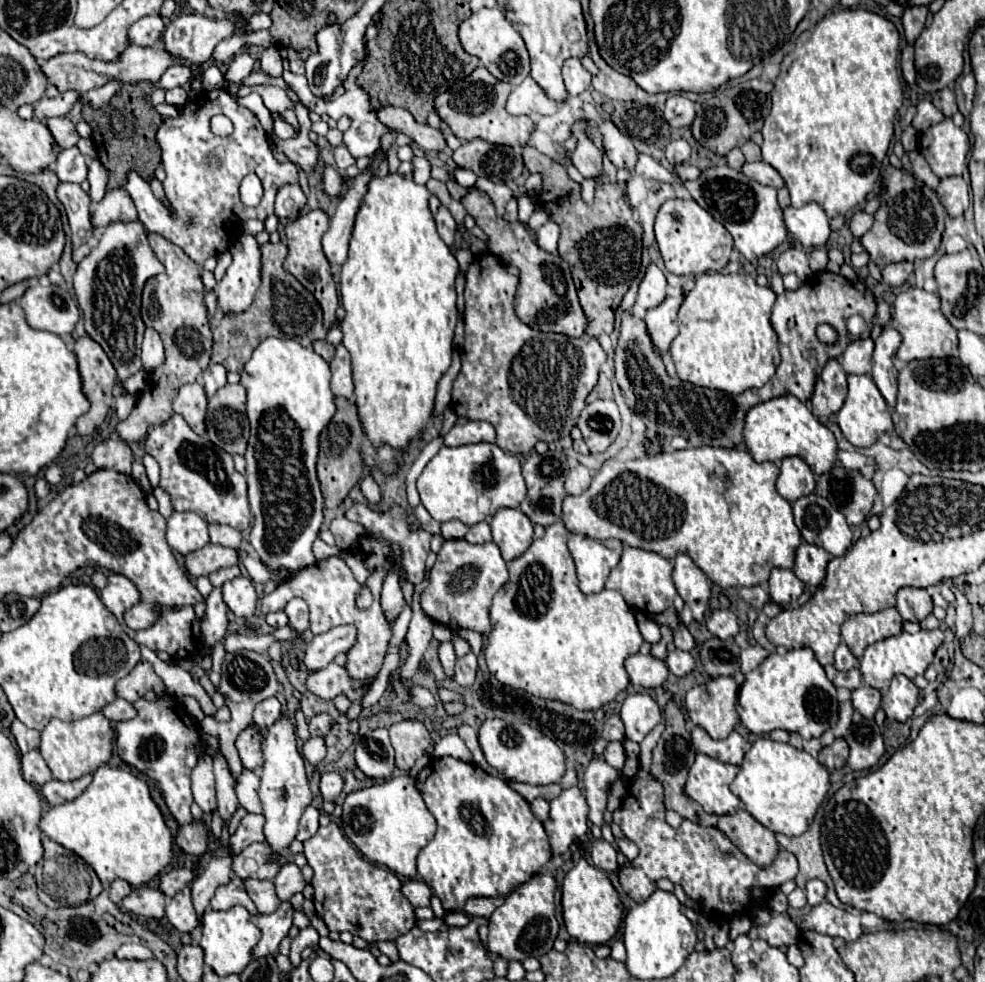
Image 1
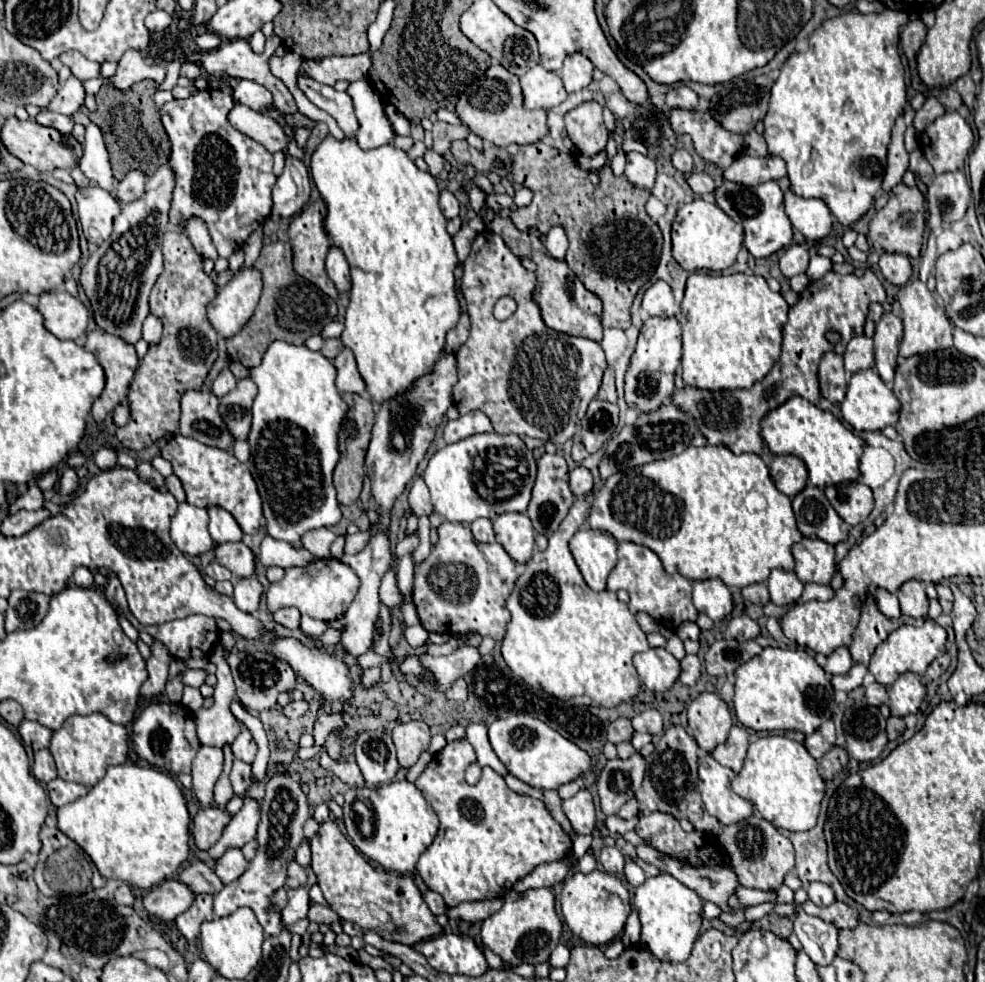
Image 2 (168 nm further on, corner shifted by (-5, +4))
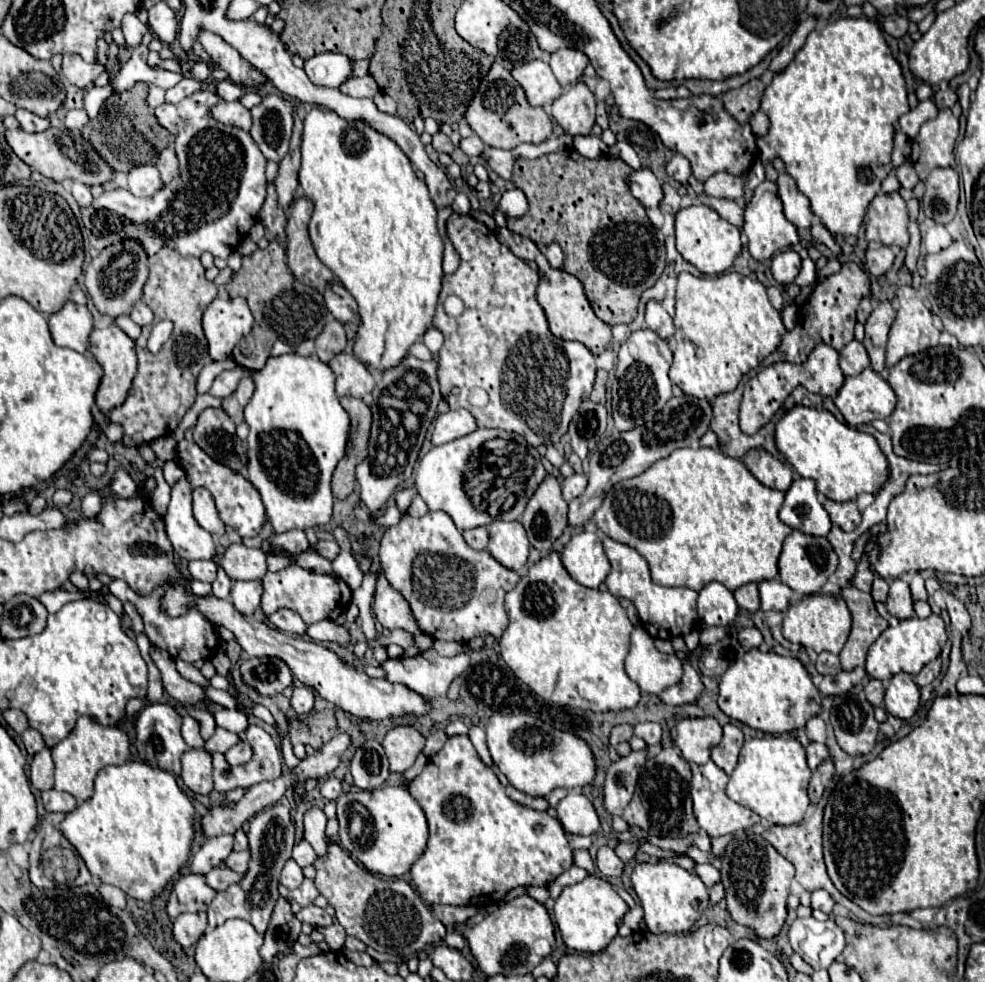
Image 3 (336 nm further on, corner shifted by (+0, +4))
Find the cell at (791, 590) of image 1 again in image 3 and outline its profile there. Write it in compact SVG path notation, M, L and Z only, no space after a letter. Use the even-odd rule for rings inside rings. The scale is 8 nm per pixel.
M763 580L759 582L759 594L761 594L761 610L777 610L783 612L791 604L793 590L785 586L781 580Z

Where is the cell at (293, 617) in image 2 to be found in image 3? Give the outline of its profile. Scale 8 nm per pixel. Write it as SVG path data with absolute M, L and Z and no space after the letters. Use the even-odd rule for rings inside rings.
M277 610L273 616L269 616L269 622L275 624L277 630L287 632L287 634L299 634L299 636L303 636L307 632L307 624L293 610Z

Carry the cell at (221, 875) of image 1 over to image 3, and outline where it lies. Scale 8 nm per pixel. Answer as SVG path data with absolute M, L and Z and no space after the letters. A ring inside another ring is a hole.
M249 848L247 850L241 850L241 852L231 852L225 860L225 864L235 870L235 872L245 872L247 866L249 866L249 860L251 860L251 852Z

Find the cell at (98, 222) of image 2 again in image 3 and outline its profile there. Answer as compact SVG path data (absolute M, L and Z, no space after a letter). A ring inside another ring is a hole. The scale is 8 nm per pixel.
M199 90L177 104L161 104L155 116L163 128L173 132L181 174L167 188L149 198L135 200L129 190L105 190L89 208L81 208L87 238L93 248L103 250L115 242L143 242L147 256L167 246L183 256L201 256L205 250L227 258L257 222L267 196L265 156L249 132L225 126L211 116L211 106L221 98L211 90Z

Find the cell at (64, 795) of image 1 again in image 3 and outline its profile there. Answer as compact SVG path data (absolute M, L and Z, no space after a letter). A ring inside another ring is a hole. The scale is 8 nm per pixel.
M47 790L43 792L43 806L47 812L71 812L77 806L77 800L67 794L67 792L57 792L57 790Z

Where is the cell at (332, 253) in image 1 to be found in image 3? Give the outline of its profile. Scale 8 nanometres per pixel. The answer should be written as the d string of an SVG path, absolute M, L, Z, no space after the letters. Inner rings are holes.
M333 282L329 284L325 296L325 304L327 310L341 322L341 324L353 324L355 328L359 326L359 314L357 314L357 304L353 300L353 296L339 284Z

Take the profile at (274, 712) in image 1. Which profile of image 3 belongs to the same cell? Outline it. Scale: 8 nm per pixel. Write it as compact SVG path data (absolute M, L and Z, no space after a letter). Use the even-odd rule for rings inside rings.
M295 686L293 688L293 696L291 696L291 706L297 714L307 714L313 710L315 704L315 690L311 690L309 686Z

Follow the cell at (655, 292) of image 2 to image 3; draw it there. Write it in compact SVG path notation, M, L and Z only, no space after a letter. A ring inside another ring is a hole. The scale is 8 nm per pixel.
M651 300L647 304L647 312L645 312L645 322L647 322L647 328L649 330L655 330L655 334L659 334L659 338L663 340L671 340L673 334L675 334L675 326L673 326L673 318L665 312L665 308Z

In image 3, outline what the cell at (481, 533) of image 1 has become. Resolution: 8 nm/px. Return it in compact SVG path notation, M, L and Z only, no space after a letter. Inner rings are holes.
M473 528L473 530L465 530L463 532L463 538L465 542L473 548L473 550L485 550L487 548L487 542L489 542L489 534L487 534L487 528Z

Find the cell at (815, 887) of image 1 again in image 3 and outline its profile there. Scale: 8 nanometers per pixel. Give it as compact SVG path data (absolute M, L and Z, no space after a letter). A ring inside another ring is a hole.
M815 890L811 894L811 908L817 908L817 910L823 910L825 914L831 914L833 906L835 906L835 902L825 890Z

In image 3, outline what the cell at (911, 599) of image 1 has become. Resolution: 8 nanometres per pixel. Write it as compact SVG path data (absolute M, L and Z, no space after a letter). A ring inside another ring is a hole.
M895 578L891 580L889 584L889 596L885 600L885 606L887 606L887 612L899 620L905 620L905 618L911 618L915 614L913 610L913 598L911 598L911 592L909 592L909 584L901 578Z

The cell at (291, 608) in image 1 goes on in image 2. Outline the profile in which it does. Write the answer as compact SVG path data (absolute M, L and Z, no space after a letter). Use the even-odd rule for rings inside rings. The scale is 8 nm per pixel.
M302 616L302 620L300 620L300 630L302 630L304 634L314 634L314 636L318 636L318 634L322 634L326 628L328 628L328 622L316 622L316 620L310 618L310 616Z

